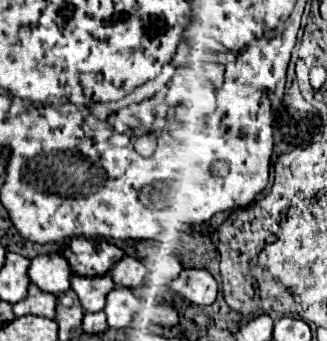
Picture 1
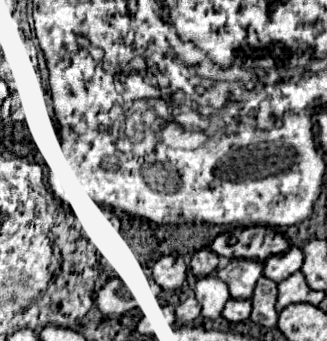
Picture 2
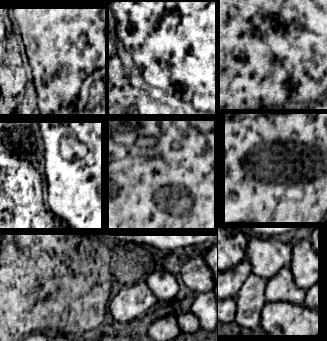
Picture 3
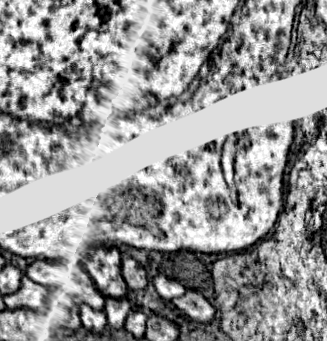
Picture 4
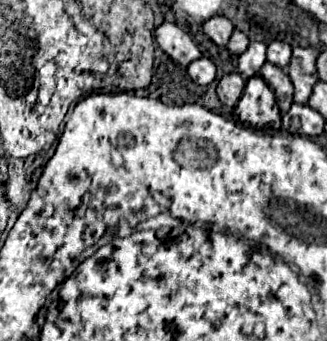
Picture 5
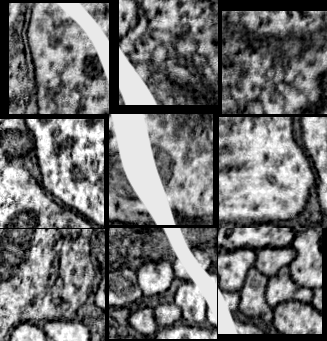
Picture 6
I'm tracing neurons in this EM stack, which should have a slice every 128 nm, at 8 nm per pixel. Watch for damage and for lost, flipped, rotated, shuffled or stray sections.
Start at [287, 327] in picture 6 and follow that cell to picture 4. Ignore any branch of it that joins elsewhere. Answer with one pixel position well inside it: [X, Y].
[22, 328]

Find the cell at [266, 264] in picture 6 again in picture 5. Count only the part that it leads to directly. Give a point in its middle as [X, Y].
[302, 119]

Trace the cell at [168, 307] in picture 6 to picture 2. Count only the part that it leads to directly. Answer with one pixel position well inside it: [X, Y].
[188, 312]

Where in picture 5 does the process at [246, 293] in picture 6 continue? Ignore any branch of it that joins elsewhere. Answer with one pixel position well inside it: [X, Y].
[301, 69]

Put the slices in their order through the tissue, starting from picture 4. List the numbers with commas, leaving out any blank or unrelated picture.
4, 5, 3, 1, 2, 6

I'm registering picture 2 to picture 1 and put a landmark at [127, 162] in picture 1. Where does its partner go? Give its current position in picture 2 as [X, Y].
[204, 152]

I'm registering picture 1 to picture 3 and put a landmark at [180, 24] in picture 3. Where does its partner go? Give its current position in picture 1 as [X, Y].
[141, 30]

